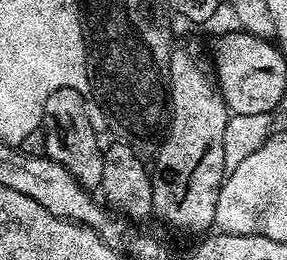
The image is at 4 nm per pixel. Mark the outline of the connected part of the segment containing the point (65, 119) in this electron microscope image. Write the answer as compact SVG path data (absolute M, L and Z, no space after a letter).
M64 87L63 89L55 89L55 93L51 93L51 97L47 97L47 101L43 105L43 117L41 127L45 133L45 155L51 161L55 161L59 165L63 165L63 169L67 169L67 173L75 179L75 181L83 188L97 189L101 186L101 178L103 177L103 147L97 144L97 131L94 120L87 118L87 109L85 108L86 96L81 96L82 92L76 87Z

